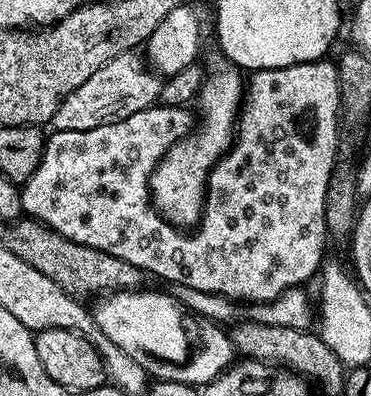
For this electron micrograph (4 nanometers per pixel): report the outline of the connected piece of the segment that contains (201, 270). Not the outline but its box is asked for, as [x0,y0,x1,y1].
[20,59,340,303]

